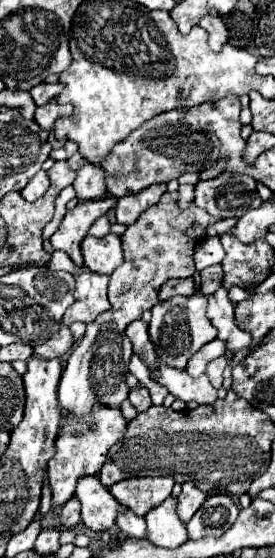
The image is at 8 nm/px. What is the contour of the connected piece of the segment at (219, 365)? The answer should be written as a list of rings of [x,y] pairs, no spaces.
[[[219,356],[205,370],[207,376],[209,376],[209,380],[211,380],[211,384],[215,388],[221,388],[221,384],[223,384],[223,370],[225,370],[225,366],[227,366],[227,358],[225,356]]]

